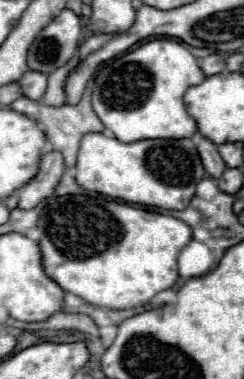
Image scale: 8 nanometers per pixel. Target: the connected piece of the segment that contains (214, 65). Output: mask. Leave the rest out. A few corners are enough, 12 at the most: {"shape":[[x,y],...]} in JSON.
{"shape":[[218,55],[200,59],[204,75],[224,71],[224,59]]}

